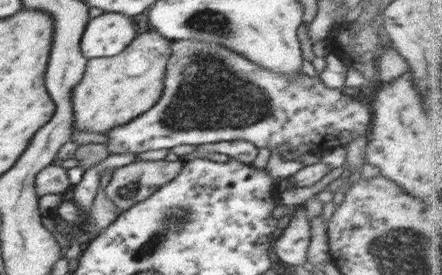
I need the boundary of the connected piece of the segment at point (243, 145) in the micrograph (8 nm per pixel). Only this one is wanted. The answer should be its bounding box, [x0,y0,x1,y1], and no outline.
[184,140,258,164]

